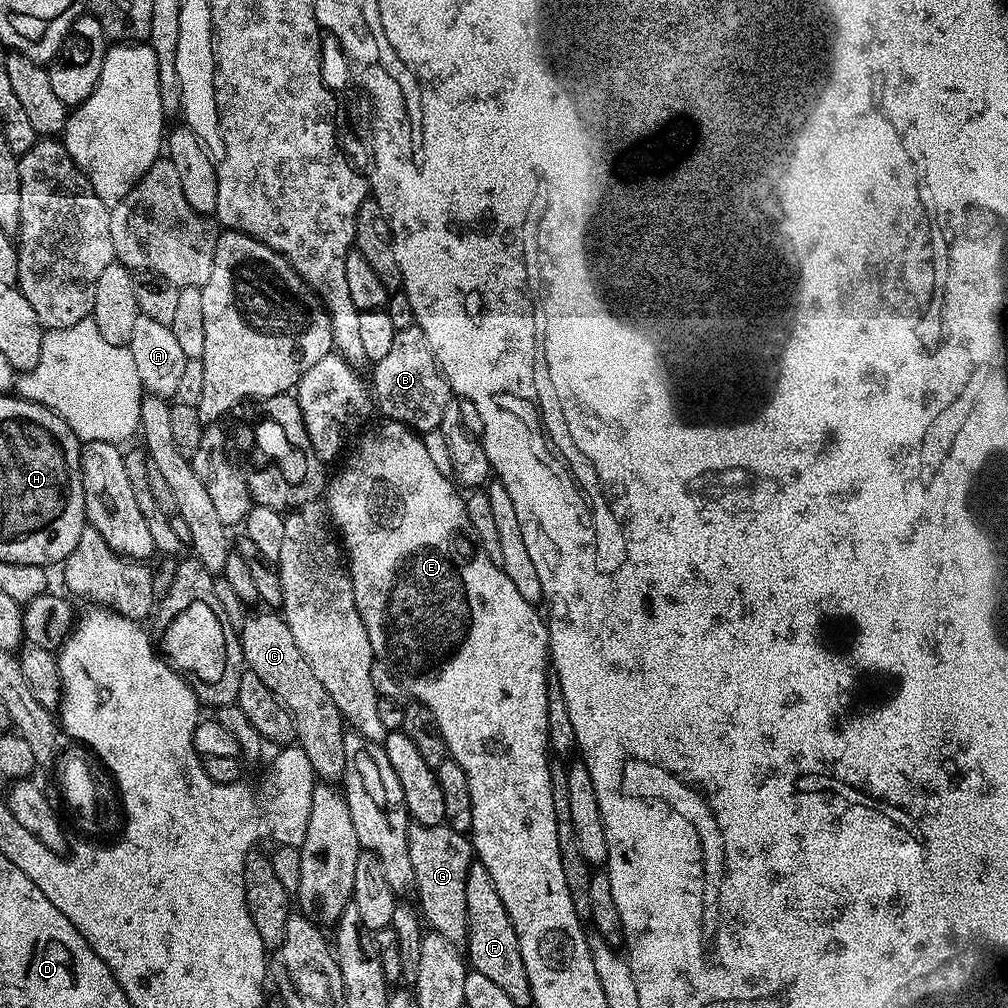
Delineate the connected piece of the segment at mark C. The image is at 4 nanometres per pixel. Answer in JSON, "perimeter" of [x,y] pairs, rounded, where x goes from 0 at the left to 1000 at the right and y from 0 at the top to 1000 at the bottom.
{"perimeter":[[[270,605],[258,606],[262,607],[246,609],[236,627],[245,666],[256,669],[260,678],[281,696],[284,704],[288,704],[296,741],[304,744],[304,752],[308,752],[308,760],[314,771],[321,776],[340,775],[343,715],[335,700],[331,700],[331,692],[323,688],[323,681],[319,681],[312,665],[308,665],[308,657],[304,657],[300,645],[296,645],[296,637],[292,637],[292,629],[288,629],[288,621],[284,621],[281,610],[274,608],[273,611]]]}

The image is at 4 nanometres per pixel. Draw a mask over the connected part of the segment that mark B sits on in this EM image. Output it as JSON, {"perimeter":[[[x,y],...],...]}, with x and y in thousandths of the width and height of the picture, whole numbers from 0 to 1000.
{"perimeter":[[[410,323],[394,329],[390,341],[387,342],[387,348],[378,357],[372,358],[368,365],[367,384],[372,404],[378,409],[378,414],[401,421],[414,431],[432,429],[436,426],[438,411],[442,411],[442,403],[449,400],[450,390],[440,372],[437,370],[437,364],[434,363],[431,351],[417,325]]]}

